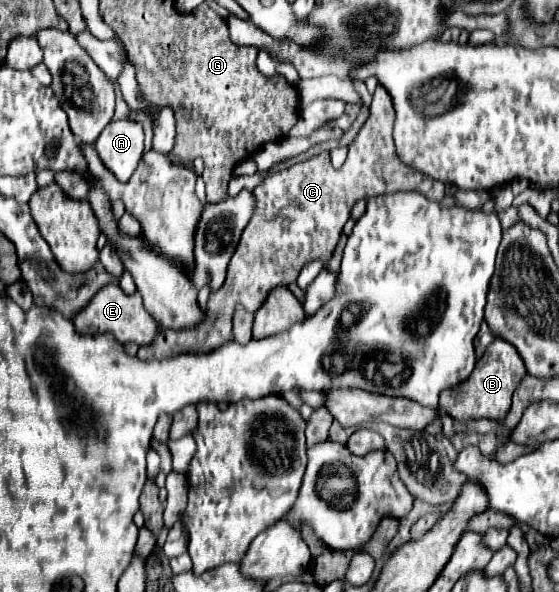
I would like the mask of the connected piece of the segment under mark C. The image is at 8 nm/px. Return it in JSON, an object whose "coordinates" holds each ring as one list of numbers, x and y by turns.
{"coordinates":[[377,86,375,94,373,94,373,102,371,102,371,116,363,124,359,136,349,144,349,156,341,170,330,171,330,164,326,163,330,162,330,159,326,156,326,152,321,152,305,162,293,164,291,168,271,174,263,184,259,184,253,190,253,194,257,196,257,210,255,210,251,222,247,224,247,228,243,230,237,250,229,262,227,278,225,278,223,286,217,288,209,296,209,302,207,302,209,320,205,320,201,326,187,328,187,330,165,330,163,328,163,332,161,332,163,336,159,336,151,346,139,348,137,356,141,360,171,358,171,356,177,356,183,352,209,352,213,348,219,348,223,342,227,342,227,336,231,336,231,316,233,316,237,302,241,302,249,312,255,312,271,288,293,284,307,262,319,260,323,264,323,268,327,268,327,264,333,256,333,250,337,246,339,234,341,234,345,222,351,218,351,208,357,200,361,200,361,198,367,200,373,196,393,194,393,192,421,192,429,200,441,202,445,196,445,184,441,184,439,180,433,180,431,176,425,176,423,172,417,172,415,168,409,168,407,164,401,164,401,160,397,160,395,144,393,144,393,122,395,122,393,100,389,100,389,92,385,92,385,88]]}

